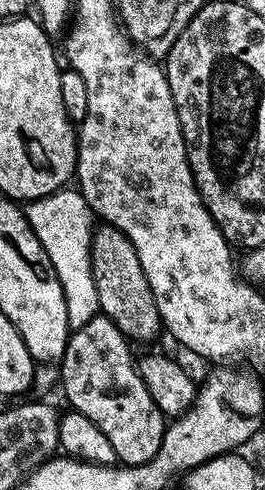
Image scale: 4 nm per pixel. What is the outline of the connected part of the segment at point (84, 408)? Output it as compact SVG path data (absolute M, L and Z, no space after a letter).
M97 312L82 328L69 333L66 352L58 369L64 394L68 397L67 405L102 428L102 436L110 440L123 465L141 466L158 452L166 419L154 404L150 392L146 392L137 359L132 359L131 348L130 339L121 332L118 324Z

